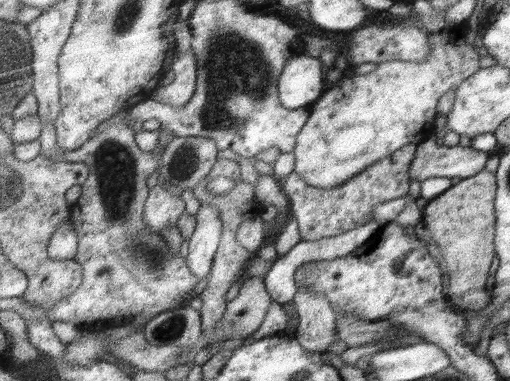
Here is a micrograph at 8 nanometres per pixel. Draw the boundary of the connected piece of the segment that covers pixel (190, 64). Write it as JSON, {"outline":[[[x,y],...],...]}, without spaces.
{"outline":[[[195,49],[183,55],[177,55],[177,61],[173,63],[173,73],[175,73],[175,81],[171,85],[165,87],[157,87],[155,91],[155,101],[163,101],[165,105],[173,105],[173,107],[183,107],[187,105],[193,95],[197,93],[197,85],[199,85],[199,59]]]}

